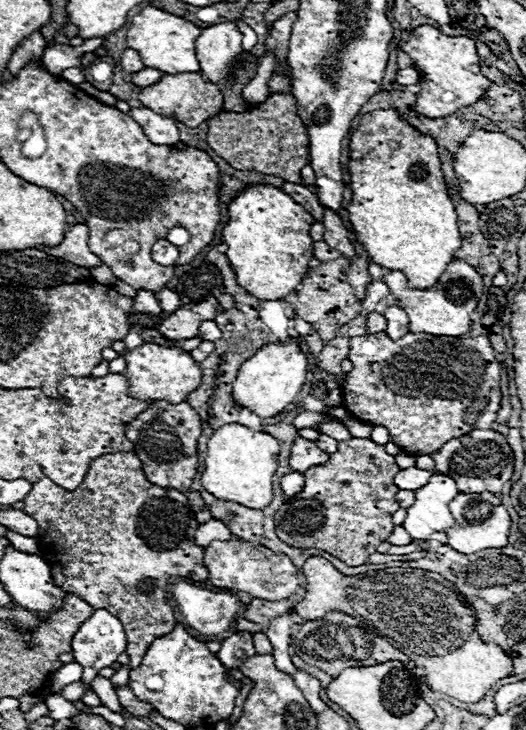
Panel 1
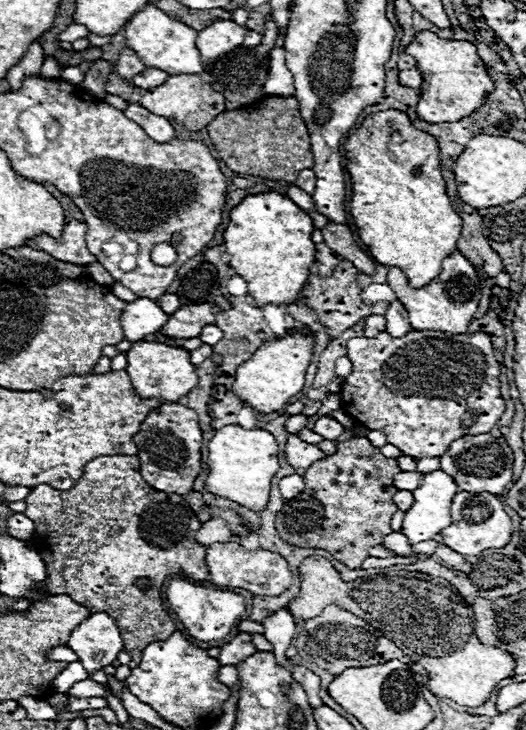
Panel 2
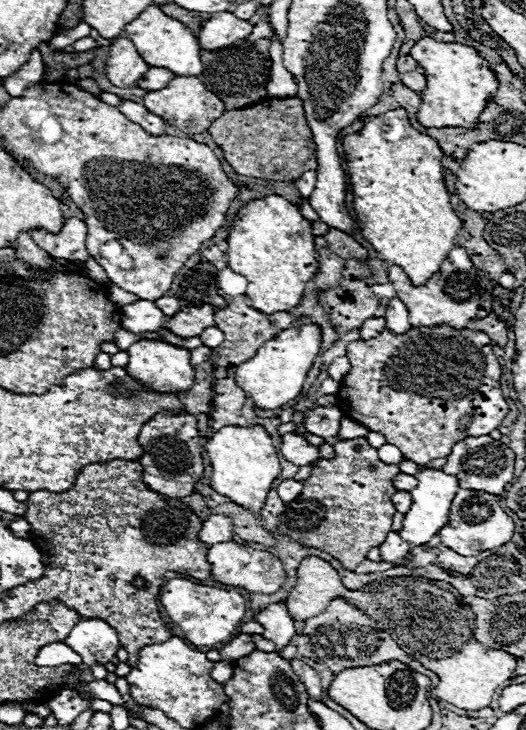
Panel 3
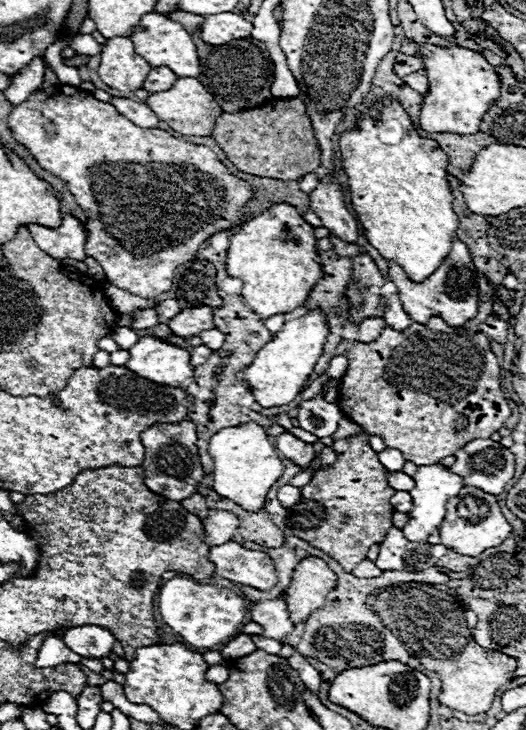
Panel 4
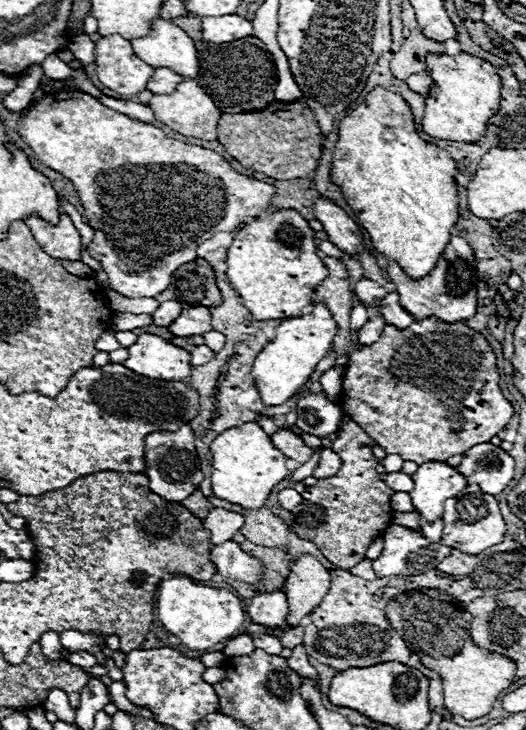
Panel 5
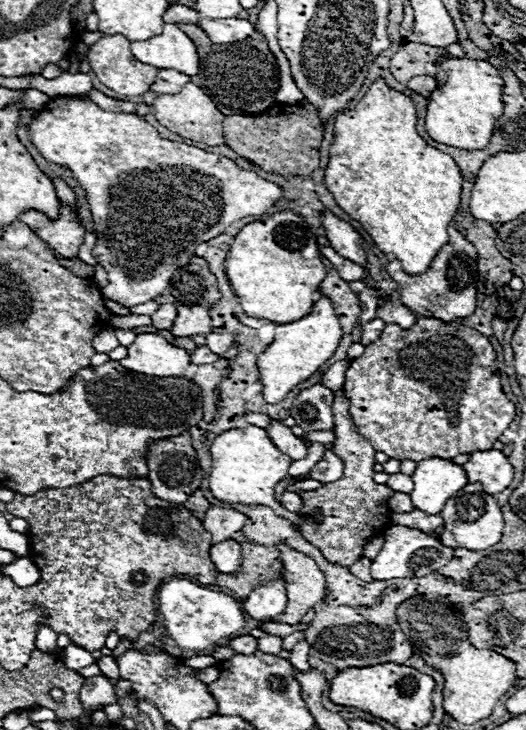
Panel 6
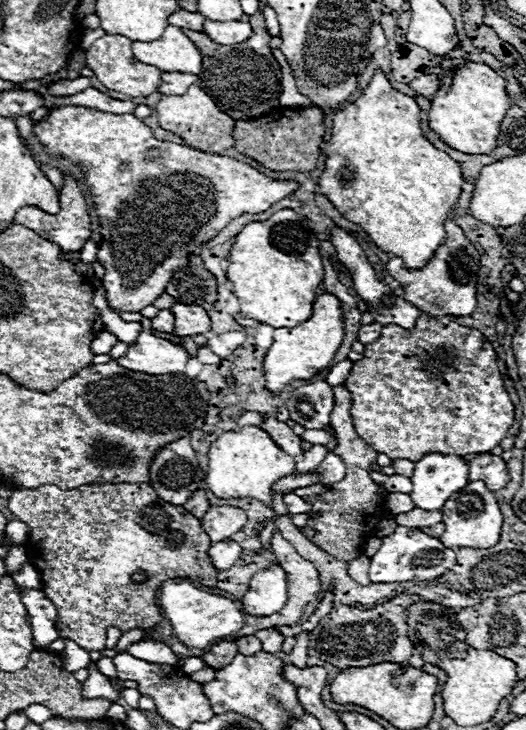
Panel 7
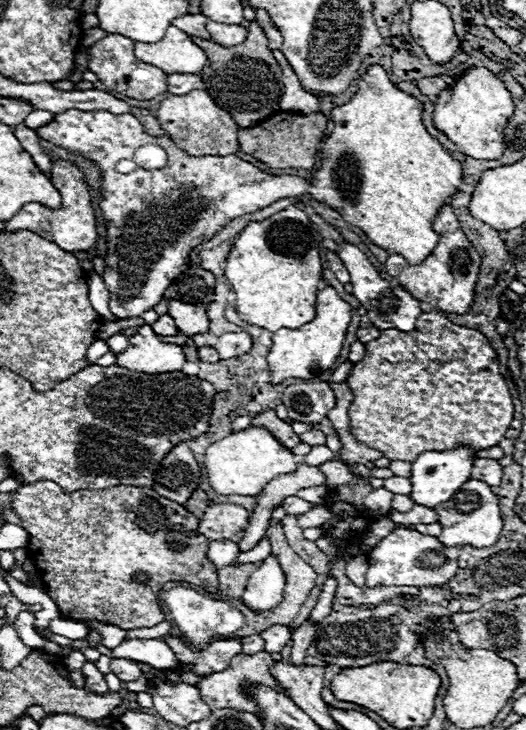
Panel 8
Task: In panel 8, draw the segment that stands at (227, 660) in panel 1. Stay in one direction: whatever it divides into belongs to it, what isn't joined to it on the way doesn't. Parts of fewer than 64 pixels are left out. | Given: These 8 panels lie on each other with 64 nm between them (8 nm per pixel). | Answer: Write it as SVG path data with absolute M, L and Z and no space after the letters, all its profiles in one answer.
M256 636L256 638L240 638L240 642L242 642L242 652L248 654L248 656L264 650L264 640L260 636Z

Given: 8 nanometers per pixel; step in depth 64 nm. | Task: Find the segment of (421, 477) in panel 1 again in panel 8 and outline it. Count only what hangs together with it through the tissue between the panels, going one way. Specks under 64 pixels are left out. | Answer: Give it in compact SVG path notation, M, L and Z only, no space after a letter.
M392 476L392 478L386 478L386 480L384 480L384 488L390 490L392 494L404 494L404 496L408 496L410 490L412 490L412 484L410 484L408 478Z

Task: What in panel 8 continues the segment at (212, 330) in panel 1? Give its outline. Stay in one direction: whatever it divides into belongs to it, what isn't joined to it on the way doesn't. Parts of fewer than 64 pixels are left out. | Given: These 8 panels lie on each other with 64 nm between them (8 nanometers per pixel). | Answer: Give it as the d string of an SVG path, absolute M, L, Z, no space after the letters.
M228 332L220 336L212 346L218 350L220 358L236 358L252 348L252 338L246 332Z

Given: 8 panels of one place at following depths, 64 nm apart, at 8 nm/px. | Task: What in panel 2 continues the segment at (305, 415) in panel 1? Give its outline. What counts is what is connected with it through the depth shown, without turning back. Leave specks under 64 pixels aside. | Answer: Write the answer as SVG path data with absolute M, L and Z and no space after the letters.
M296 414L296 416L292 416L292 418L286 420L286 432L288 432L288 434L298 434L298 432L306 426L306 422L308 422L306 416Z

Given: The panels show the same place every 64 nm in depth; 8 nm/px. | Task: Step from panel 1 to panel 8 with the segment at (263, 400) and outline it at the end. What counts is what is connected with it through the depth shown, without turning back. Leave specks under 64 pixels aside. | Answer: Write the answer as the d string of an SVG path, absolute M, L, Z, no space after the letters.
M326 286L318 294L318 304L316 304L316 318L308 322L308 326L300 326L300 330L278 330L272 336L272 348L268 352L268 368L272 372L270 382L280 384L286 378L302 378L310 380L320 376L324 370L330 370L342 350L346 328L350 324L352 308L348 302L344 302L338 292L332 286Z

